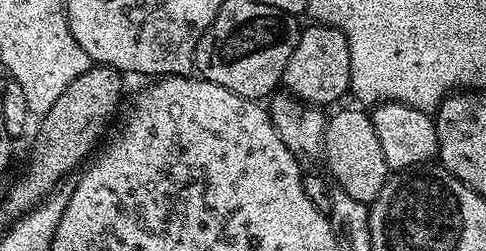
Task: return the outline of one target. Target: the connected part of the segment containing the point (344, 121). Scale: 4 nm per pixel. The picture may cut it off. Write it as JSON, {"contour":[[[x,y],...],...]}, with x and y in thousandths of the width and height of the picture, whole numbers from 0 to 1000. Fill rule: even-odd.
{"contour":[[[739,426],[733,430],[708,430],[673,466],[663,625],[675,649],[673,697],[687,733],[691,713],[689,745],[698,761],[720,773],[720,789],[737,805],[763,817],[796,725],[802,673],[794,661],[794,629],[786,629],[786,582],[778,566],[778,534],[770,534],[763,458]]]}

